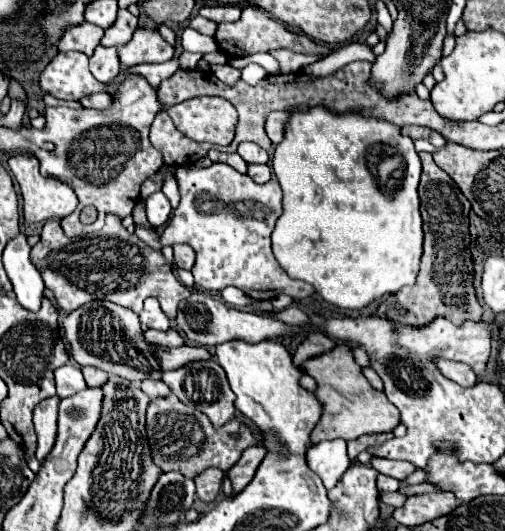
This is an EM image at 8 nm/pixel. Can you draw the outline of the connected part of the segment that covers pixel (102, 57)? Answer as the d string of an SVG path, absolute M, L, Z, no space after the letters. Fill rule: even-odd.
M98 45L94 55L90 57L90 71L92 75L102 81L110 83L120 73L120 61L118 61L118 49L116 47L104 47Z

